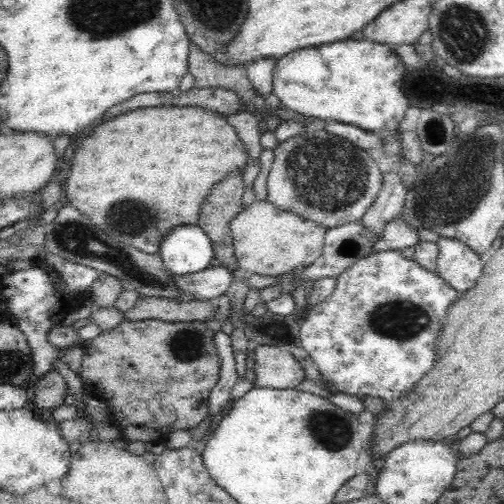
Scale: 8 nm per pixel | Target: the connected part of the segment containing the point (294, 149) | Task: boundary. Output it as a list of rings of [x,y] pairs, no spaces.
[[[306,131],[279,143],[274,151],[275,157],[267,180],[266,200],[274,207],[295,213],[322,227],[326,226],[327,230],[337,225],[360,222],[380,194],[383,173],[377,161],[374,161],[368,152],[341,136],[325,131],[318,132],[316,138],[312,132]]]

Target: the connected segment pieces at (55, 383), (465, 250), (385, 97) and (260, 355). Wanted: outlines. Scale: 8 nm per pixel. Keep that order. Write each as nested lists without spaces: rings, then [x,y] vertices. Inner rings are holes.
[[[52,370],[35,384],[34,406],[45,410],[57,409],[66,404],[68,392],[70,391],[62,373],[58,370]]]
[[[439,238],[435,273],[461,295],[483,274],[484,263],[470,247],[452,238]]]
[[[347,38],[343,41],[313,46],[312,48],[298,49],[280,57],[273,72],[273,93],[280,99],[282,107],[290,110],[290,112],[298,113],[303,117],[318,117],[324,120],[334,120],[336,122],[341,122],[342,124],[354,125],[358,130],[362,129],[370,133],[379,133],[380,131],[400,131],[402,130],[400,122],[402,122],[402,119],[406,116],[406,109],[411,106],[407,96],[400,87],[401,81],[404,80],[404,76],[407,75],[407,72],[408,68],[406,68],[403,62],[400,62],[393,45],[385,45],[363,39],[350,40]]]
[[[270,345],[254,346],[253,351],[254,387],[295,389],[305,379],[302,365],[289,352]]]

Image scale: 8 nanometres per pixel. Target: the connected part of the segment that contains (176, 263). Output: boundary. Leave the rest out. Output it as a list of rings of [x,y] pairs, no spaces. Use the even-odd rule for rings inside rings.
[[[196,225],[176,226],[158,247],[166,272],[185,276],[204,271],[214,257],[209,237]]]

